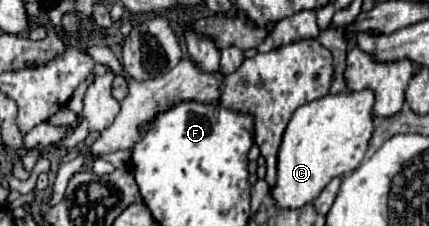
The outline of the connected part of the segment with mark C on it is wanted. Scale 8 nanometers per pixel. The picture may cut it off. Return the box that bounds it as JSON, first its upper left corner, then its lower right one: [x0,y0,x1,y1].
[271,90,375,210]

